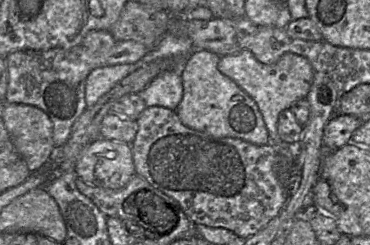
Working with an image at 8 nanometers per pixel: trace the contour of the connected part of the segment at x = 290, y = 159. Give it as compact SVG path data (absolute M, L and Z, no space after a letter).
M245 49L237 54L221 56L218 62L218 70L233 80L257 104L268 131L270 143L277 149L278 175L288 187L296 159L296 148L284 143L279 138L277 121L280 112L289 109L295 102L307 97L315 73L311 63L304 56L285 53L276 63L263 64L257 60L251 51Z

